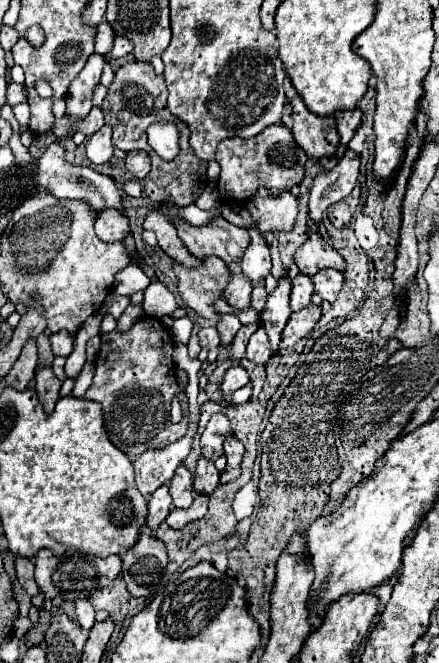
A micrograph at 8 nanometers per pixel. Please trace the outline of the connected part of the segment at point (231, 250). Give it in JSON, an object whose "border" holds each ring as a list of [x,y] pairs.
{"border":[[[180,218],[172,220],[182,242],[200,260],[216,256],[226,264],[240,262],[250,244],[248,230],[234,226],[224,218],[214,218],[208,226],[192,226]]]}

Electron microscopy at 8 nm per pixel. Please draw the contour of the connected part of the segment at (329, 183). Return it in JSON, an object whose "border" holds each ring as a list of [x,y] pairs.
{"border":[[[346,150],[344,158],[330,172],[320,172],[314,178],[310,190],[310,218],[314,224],[322,222],[322,212],[332,204],[338,202],[354,190],[360,176],[360,156],[354,150]]]}

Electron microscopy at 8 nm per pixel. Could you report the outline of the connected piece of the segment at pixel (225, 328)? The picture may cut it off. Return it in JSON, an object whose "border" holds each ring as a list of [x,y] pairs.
{"border":[[[224,314],[220,318],[220,322],[216,322],[216,328],[220,332],[220,350],[224,350],[226,346],[232,344],[232,338],[236,336],[236,332],[240,330],[240,320],[236,314]]]}

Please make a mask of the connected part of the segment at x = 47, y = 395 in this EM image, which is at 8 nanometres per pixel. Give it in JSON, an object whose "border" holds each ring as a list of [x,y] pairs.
{"border":[[[40,366],[40,368],[36,370],[34,388],[36,388],[38,400],[40,400],[40,404],[44,406],[44,412],[46,412],[46,414],[52,414],[54,404],[56,404],[56,400],[60,398],[60,396],[58,396],[60,386],[62,386],[62,382],[54,376],[52,368],[48,368],[48,366]]]}

